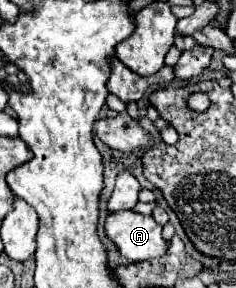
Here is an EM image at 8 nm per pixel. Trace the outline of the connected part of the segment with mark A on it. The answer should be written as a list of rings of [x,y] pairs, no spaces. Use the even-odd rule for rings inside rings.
[[[135,210],[109,214],[105,232],[119,254],[131,262],[159,258],[167,250],[167,242],[161,238],[161,226],[151,216],[143,216]]]

